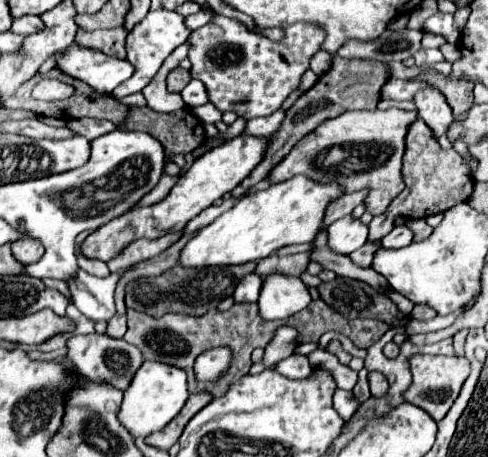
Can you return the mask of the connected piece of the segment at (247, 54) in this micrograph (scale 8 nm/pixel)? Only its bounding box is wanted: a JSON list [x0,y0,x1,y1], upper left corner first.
[187,16,325,122]

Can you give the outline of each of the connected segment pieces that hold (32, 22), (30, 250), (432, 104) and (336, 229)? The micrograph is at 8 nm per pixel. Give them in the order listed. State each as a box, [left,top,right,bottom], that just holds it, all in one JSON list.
[[11,16,43,34],[11,238,43,266],[415,88,455,138],[327,216,367,254]]

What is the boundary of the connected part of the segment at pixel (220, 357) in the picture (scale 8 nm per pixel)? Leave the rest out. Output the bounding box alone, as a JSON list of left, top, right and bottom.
[195,348,231,380]

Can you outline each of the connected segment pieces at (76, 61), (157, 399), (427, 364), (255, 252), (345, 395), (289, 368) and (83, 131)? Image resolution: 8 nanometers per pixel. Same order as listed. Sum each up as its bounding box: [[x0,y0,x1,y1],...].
[[57,44,135,94],[119,362,189,438],[403,354,469,422],[179,176,345,268],[335,388,359,420],[277,354,313,380],[67,118,115,140]]

